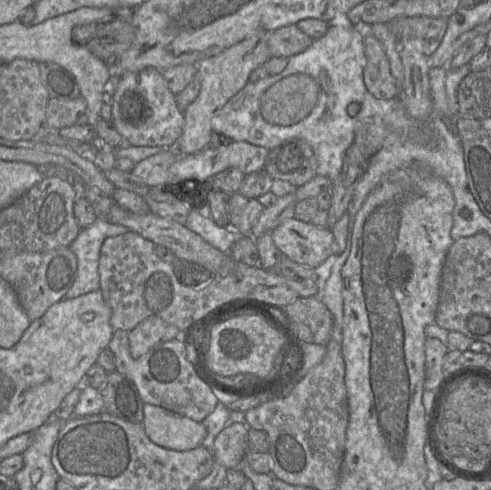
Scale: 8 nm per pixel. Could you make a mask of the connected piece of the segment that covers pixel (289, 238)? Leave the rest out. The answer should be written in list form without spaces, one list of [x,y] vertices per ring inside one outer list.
[[[293,217],[275,227],[271,235],[283,255],[303,266],[317,268],[335,254],[334,235],[328,226],[318,227]]]

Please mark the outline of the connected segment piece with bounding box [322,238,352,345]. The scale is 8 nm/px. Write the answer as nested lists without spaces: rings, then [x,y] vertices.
[[[350,238],[348,246],[344,249],[344,253],[341,256],[338,256],[338,258],[334,262],[330,274],[325,281],[322,295],[322,302],[332,313],[334,319],[331,339],[338,342],[340,345],[342,341],[344,318],[342,296],[343,281],[341,276],[341,270],[350,254],[351,243],[352,238]]]

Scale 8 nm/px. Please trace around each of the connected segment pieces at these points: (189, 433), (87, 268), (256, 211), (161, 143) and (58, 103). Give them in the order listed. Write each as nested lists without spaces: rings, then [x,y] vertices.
[[[144,403],[143,426],[155,444],[176,451],[200,446],[207,429],[202,422],[181,416],[162,407]]]
[[[99,218],[92,225],[80,231],[78,237],[69,247],[77,259],[77,273],[72,287],[63,299],[76,298],[99,290],[98,265],[101,246],[105,239],[127,231],[129,230],[124,226],[112,224]]]
[[[235,192],[231,194],[228,203],[228,215],[233,229],[243,235],[250,235],[251,229],[261,214],[264,206],[257,198],[248,198]]]
[[[155,68],[128,72],[116,78],[112,90],[112,123],[126,144],[131,146],[174,148],[182,134],[184,118],[176,104],[176,96]]]
[[[81,96],[68,101],[49,99],[45,117],[47,128],[59,131],[62,128],[87,124],[87,104]]]

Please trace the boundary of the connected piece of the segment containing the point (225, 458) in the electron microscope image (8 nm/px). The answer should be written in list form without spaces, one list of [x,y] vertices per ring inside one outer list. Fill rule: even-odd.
[[[234,423],[225,427],[214,440],[212,453],[215,460],[227,469],[238,468],[247,452],[249,429],[247,423]]]

